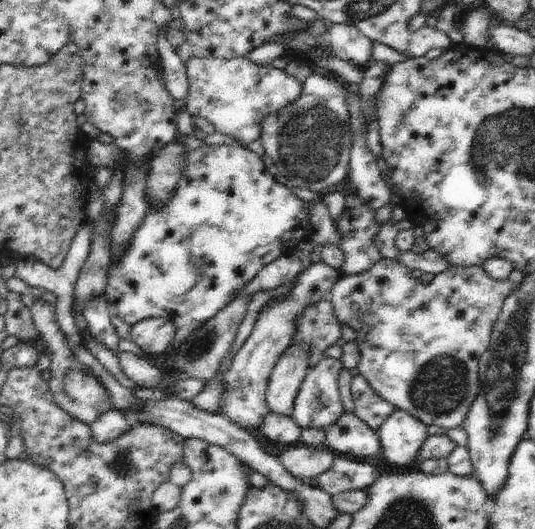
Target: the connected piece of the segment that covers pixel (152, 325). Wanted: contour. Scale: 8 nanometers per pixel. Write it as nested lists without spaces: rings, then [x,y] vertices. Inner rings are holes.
[[[152,318],[134,324],[128,340],[132,340],[142,350],[142,354],[160,354],[172,350],[174,336],[178,336],[174,322],[166,318]]]

